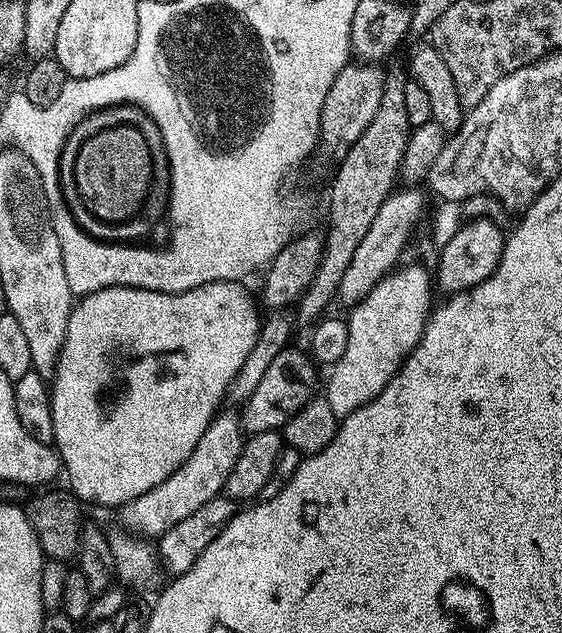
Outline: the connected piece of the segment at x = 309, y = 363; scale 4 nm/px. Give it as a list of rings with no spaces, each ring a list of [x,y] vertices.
[[[288,346],[277,354],[263,375],[262,382],[258,383],[258,388],[243,402],[240,408],[242,410],[239,409],[240,427],[248,436],[283,429],[286,421],[313,399],[312,387],[316,384],[317,365],[310,359],[307,351],[295,352],[293,348]]]

